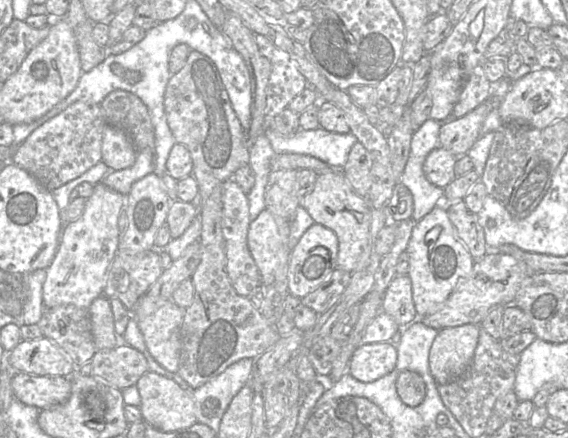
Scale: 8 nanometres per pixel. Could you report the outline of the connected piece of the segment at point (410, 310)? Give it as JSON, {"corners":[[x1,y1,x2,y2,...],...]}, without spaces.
{"corners":[[396,275,382,298,382,311,401,327,418,319,412,296,412,283,408,275]]}

